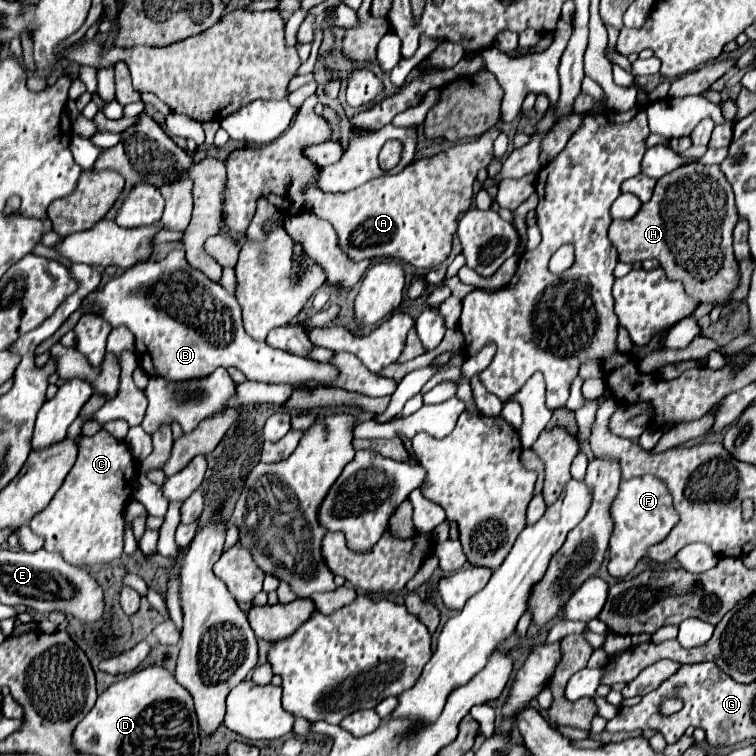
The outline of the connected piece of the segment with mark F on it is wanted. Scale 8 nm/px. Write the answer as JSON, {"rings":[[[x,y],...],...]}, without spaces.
{"rings":[[[657,476],[621,480],[619,492],[611,504],[611,518],[613,518],[613,532],[609,538],[607,570],[613,578],[625,578],[627,574],[631,574],[637,562],[647,558],[649,548],[653,544],[663,542],[679,522],[679,514],[673,508],[671,494]]]}

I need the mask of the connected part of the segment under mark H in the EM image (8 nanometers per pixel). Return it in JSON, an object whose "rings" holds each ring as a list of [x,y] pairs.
{"rings":[[[689,164],[673,170],[657,180],[653,198],[641,206],[631,220],[613,220],[609,228],[609,240],[619,252],[619,260],[635,264],[647,258],[659,260],[669,278],[683,282],[685,292],[697,302],[725,302],[739,282],[739,266],[733,256],[733,228],[739,220],[731,184],[719,166]]]}

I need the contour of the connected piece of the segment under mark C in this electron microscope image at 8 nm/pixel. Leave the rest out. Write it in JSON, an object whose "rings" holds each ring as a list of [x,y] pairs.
{"rings":[[[105,430],[97,432],[95,436],[79,436],[79,456],[73,464],[71,472],[67,474],[63,486],[57,490],[49,506],[39,512],[31,522],[31,530],[45,538],[45,550],[47,552],[59,552],[69,564],[99,564],[109,560],[119,560],[123,552],[123,512],[127,506],[127,500],[131,496],[131,484],[133,484],[133,458],[127,450],[127,446],[119,440],[113,440]]]}

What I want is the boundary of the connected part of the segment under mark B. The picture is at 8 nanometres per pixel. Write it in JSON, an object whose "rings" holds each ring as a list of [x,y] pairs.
{"rings":[[[179,242],[161,262],[141,262],[125,274],[109,280],[103,288],[83,300],[83,306],[95,302],[103,308],[103,318],[111,326],[125,324],[135,336],[135,354],[147,376],[165,378],[167,382],[185,382],[205,378],[219,366],[239,368],[247,380],[289,382],[317,380],[331,382],[337,370],[325,362],[313,362],[289,352],[277,352],[265,342],[253,340],[241,324],[237,298],[221,284],[209,280],[203,272],[191,268],[185,260],[185,246]]]}

